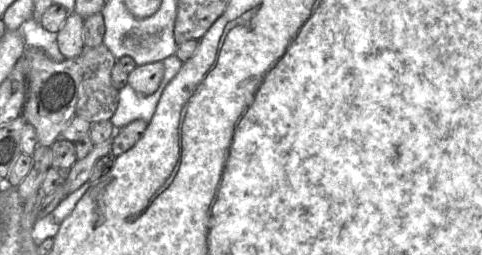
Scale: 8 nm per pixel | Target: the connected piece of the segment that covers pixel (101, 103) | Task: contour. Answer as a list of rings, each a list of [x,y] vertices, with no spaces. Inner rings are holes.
[[[104,44],[84,46],[78,57],[82,60],[83,78],[75,116],[90,123],[110,120],[119,102],[119,91],[111,82],[111,71],[117,60]]]

